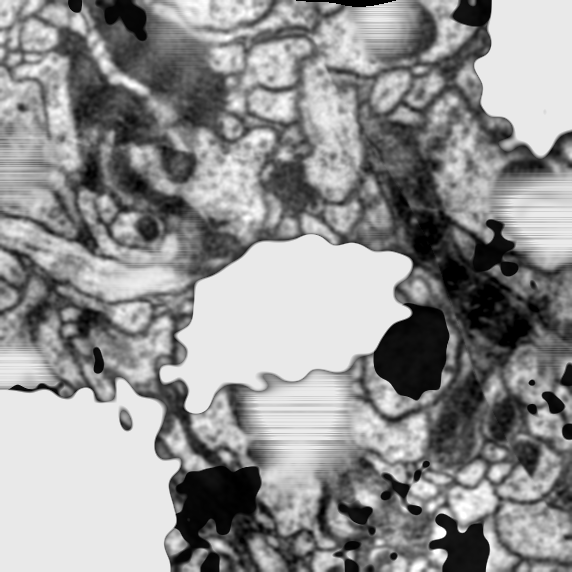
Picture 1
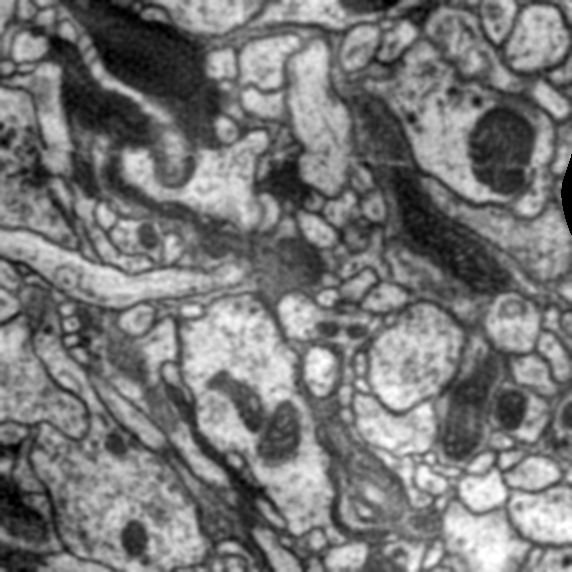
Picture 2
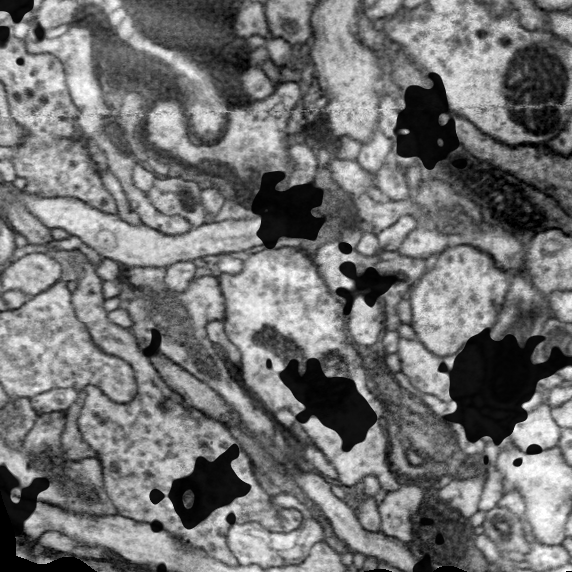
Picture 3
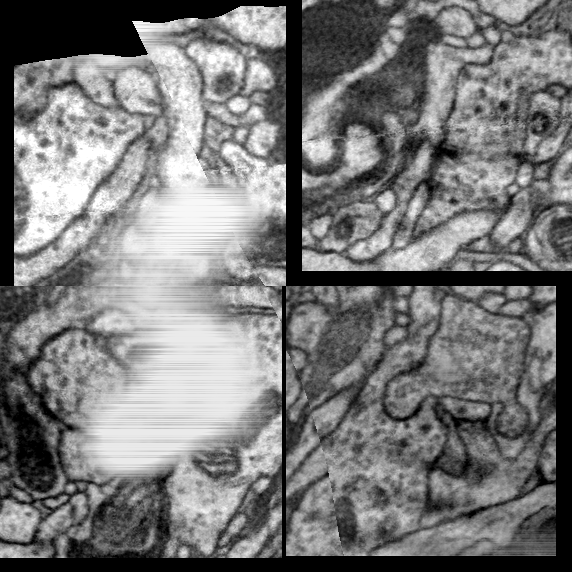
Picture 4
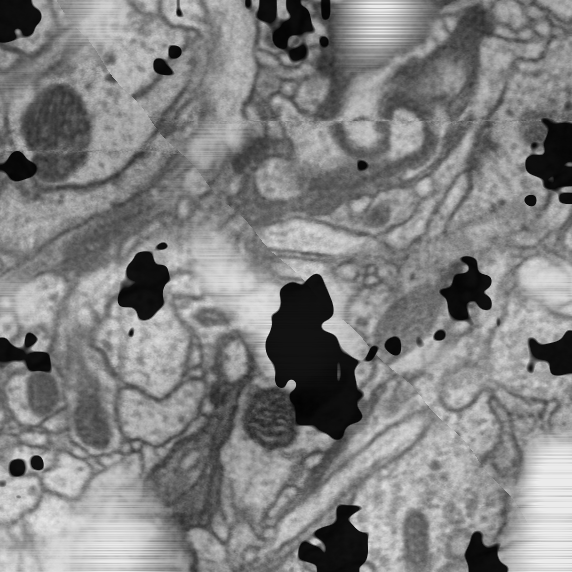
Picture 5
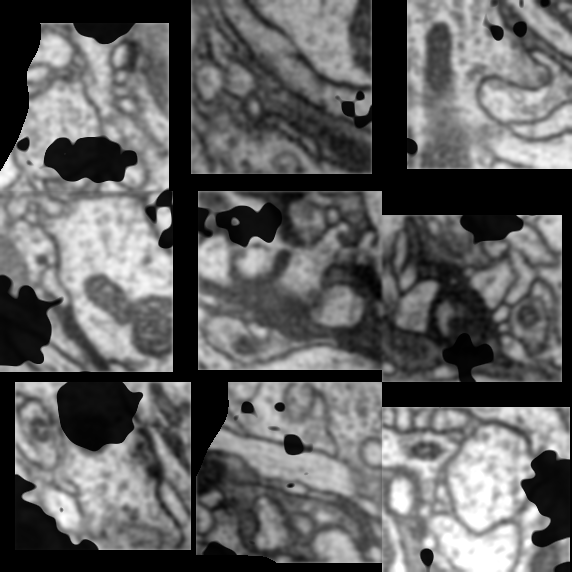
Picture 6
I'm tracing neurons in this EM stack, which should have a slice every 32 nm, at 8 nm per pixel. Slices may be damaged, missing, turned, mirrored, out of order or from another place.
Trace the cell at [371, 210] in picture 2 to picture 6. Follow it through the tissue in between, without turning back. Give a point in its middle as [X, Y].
[237, 80]

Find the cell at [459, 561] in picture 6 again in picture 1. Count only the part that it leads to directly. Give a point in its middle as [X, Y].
[407, 440]

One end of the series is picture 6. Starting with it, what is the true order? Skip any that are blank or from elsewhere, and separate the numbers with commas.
6, 5, 4, 3, 2, 1

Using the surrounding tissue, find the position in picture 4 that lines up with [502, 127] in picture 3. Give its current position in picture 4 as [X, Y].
[34, 238]

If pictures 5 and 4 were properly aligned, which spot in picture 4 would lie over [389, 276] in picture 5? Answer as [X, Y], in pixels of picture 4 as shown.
[324, 291]

